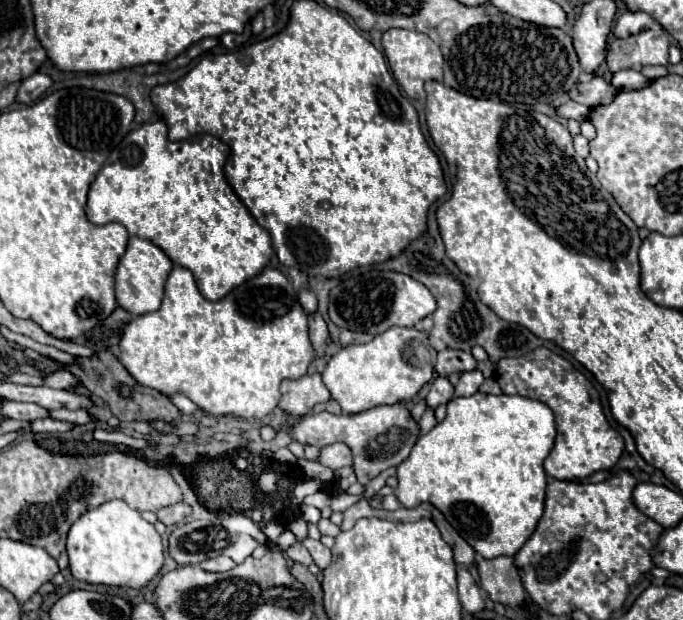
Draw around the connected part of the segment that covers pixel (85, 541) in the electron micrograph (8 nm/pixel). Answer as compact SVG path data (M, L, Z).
M109 500L83 512L67 534L67 554L73 578L89 584L141 588L157 576L163 566L163 544L153 524L129 508L123 500Z

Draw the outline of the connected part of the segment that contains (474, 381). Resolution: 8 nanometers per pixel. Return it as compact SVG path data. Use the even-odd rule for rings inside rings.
M469 370L463 372L457 386L455 386L455 396L471 396L479 390L479 386L483 384L483 374L479 370Z

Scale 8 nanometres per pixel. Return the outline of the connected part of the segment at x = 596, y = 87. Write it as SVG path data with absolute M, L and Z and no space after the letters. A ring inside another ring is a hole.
M593 76L593 80L587 84L577 84L569 92L569 98L573 98L579 104L585 104L589 108L595 108L601 104L611 104L615 96L617 96L617 90L599 76Z

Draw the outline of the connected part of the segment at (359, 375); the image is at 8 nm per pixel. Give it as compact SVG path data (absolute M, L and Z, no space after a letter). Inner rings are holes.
M393 326L375 336L369 344L343 346L331 356L321 376L343 414L359 414L381 404L409 402L421 386L433 378L435 356L437 352L431 348L425 334L415 328Z

